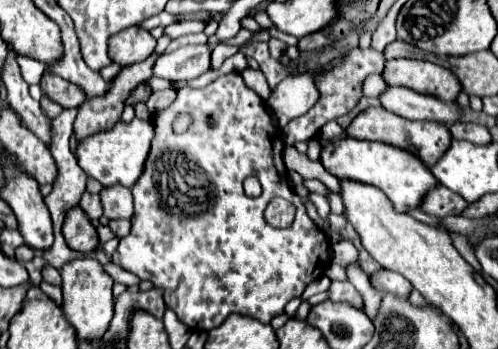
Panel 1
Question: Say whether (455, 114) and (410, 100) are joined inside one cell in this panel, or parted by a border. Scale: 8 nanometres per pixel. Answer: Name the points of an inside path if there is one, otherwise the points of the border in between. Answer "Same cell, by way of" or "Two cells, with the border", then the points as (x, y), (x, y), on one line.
Same cell, by way of (423, 103)

